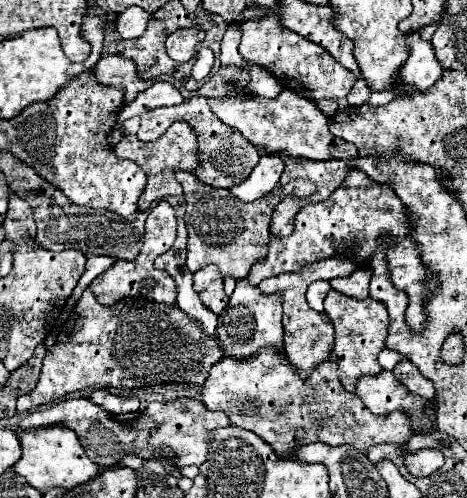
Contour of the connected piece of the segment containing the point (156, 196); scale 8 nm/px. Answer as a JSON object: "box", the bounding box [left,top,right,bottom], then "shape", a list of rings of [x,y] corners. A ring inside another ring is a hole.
{"box":[114,122,200,210],"shape":[[[176,122],[172,124],[164,134],[162,138],[158,138],[156,142],[142,142],[138,140],[136,134],[124,134],[122,140],[114,146],[114,152],[116,156],[120,158],[128,158],[132,162],[136,162],[148,182],[146,182],[146,188],[138,200],[138,208],[140,210],[148,210],[152,208],[156,202],[160,202],[164,196],[182,196],[182,188],[176,180],[176,172],[178,170],[184,170],[184,172],[194,172],[194,168],[200,164],[200,158],[198,158],[198,144],[196,144],[196,134],[192,132],[192,128],[188,128],[188,124],[184,122]],[[136,148],[140,148],[140,152],[136,152]]]}

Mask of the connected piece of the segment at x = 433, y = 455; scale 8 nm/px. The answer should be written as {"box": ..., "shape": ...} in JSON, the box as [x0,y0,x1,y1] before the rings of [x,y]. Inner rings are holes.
{"box":[406,450,444,476],"shape":[[[418,450],[406,456],[406,468],[414,476],[428,476],[444,464],[444,456],[436,450]]]}

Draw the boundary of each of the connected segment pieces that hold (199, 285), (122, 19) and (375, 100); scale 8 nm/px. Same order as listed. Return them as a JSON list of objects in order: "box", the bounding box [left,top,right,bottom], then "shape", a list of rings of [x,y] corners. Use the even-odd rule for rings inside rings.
[{"box":[194,266,228,314],"shape":[[[208,266],[194,274],[194,290],[198,292],[202,304],[214,314],[220,314],[228,304],[228,296],[222,290],[222,278],[216,266]]]},{"box":[116,6,152,38],"shape":[[[132,6],[128,10],[124,10],[122,14],[118,14],[116,20],[116,32],[120,34],[120,38],[136,38],[142,36],[146,32],[148,20],[152,16],[148,12],[144,12],[144,8],[140,6]]]},{"box":[368,92,396,106],"shape":[[[372,92],[370,98],[368,98],[368,104],[372,104],[372,106],[384,106],[384,104],[388,104],[394,96],[396,96],[396,92]]]}]

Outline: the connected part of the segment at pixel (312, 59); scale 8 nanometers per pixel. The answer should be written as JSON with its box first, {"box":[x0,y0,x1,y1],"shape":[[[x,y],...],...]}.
{"box":[238,14,356,112],"shape":[[[268,14],[258,20],[242,22],[240,28],[242,28],[242,40],[240,40],[238,50],[248,62],[254,62],[254,64],[266,68],[270,74],[276,76],[276,80],[280,84],[284,84],[284,88],[298,92],[302,98],[306,98],[310,102],[336,100],[340,104],[340,108],[336,112],[348,108],[346,96],[352,90],[356,76],[352,72],[348,72],[344,66],[340,66],[336,60],[332,60],[332,56],[328,56],[328,52],[324,48],[302,38],[296,32],[280,28],[276,14],[274,16]]]}

